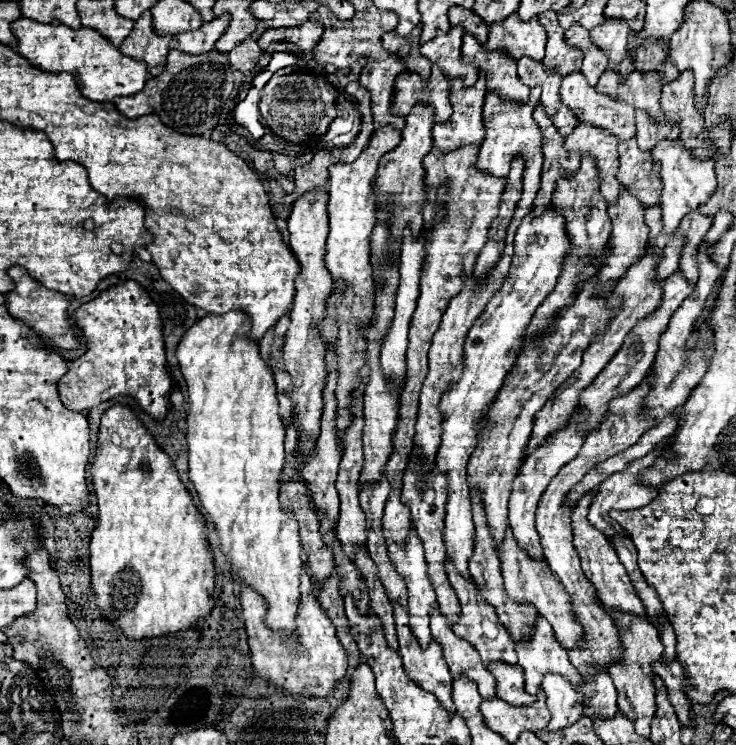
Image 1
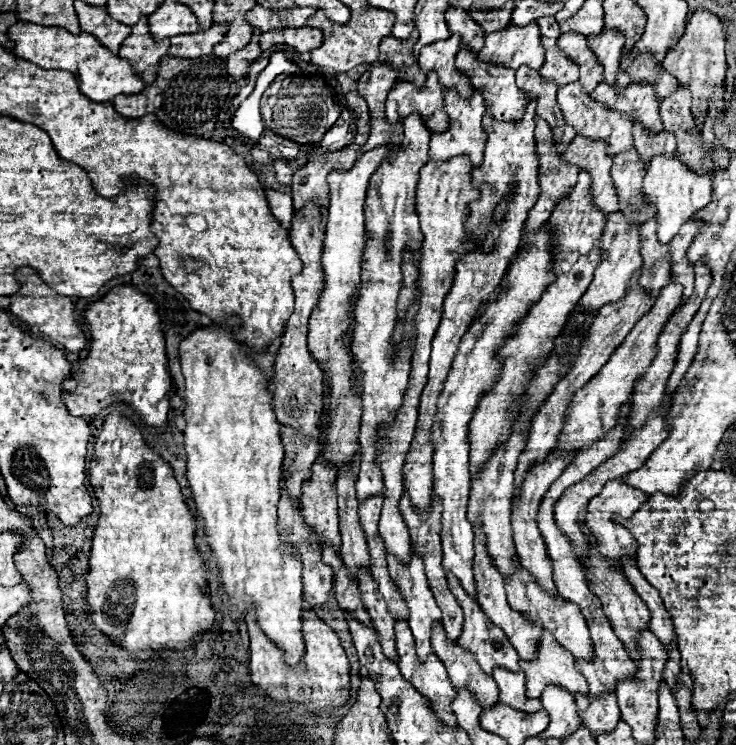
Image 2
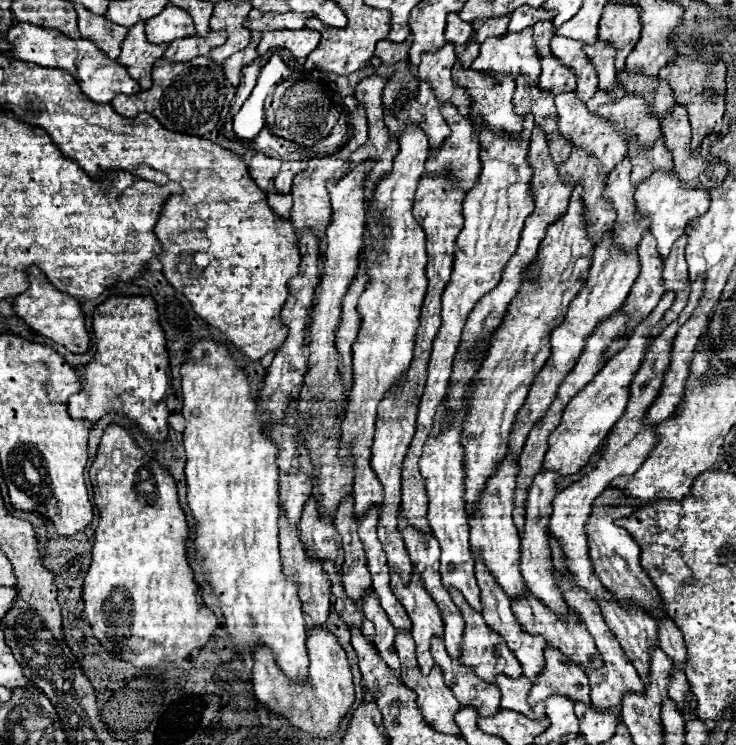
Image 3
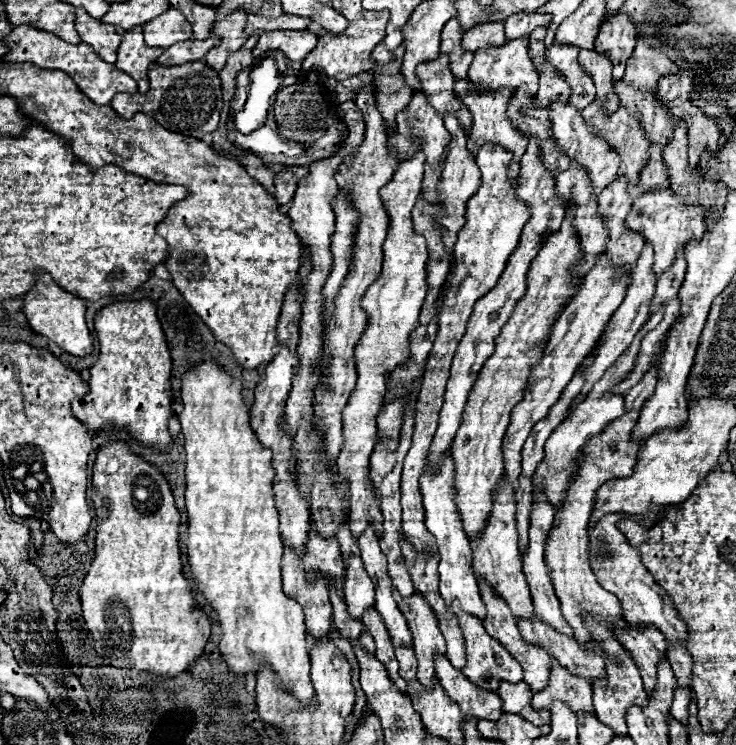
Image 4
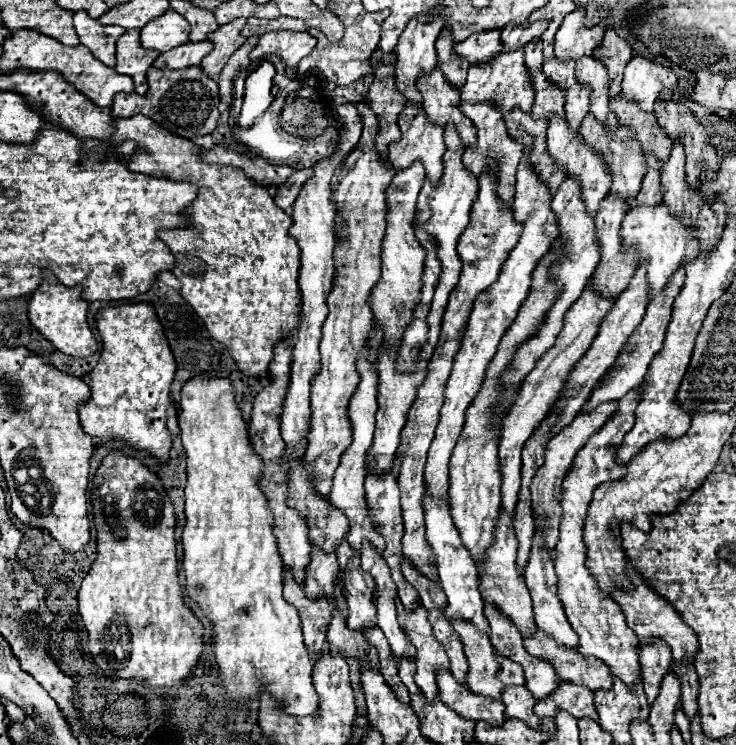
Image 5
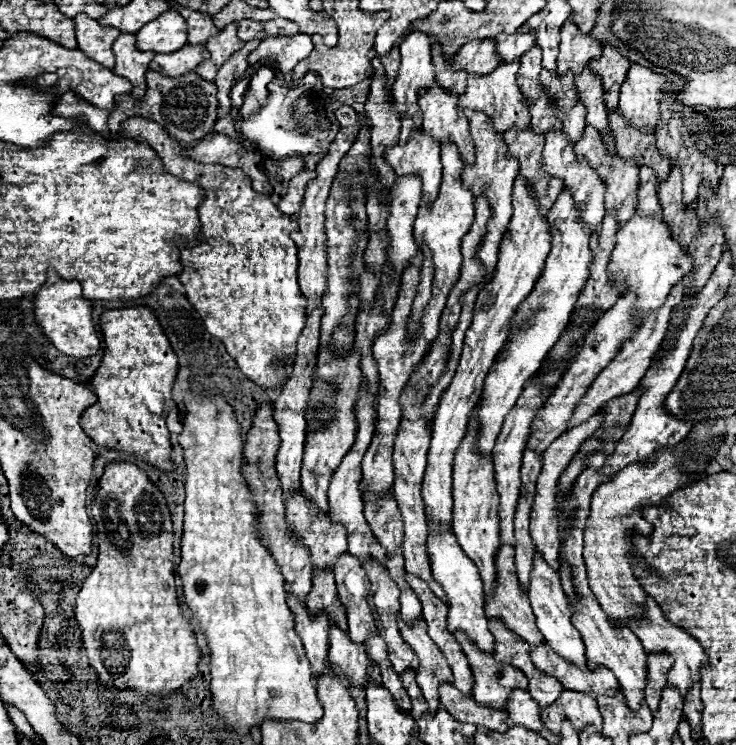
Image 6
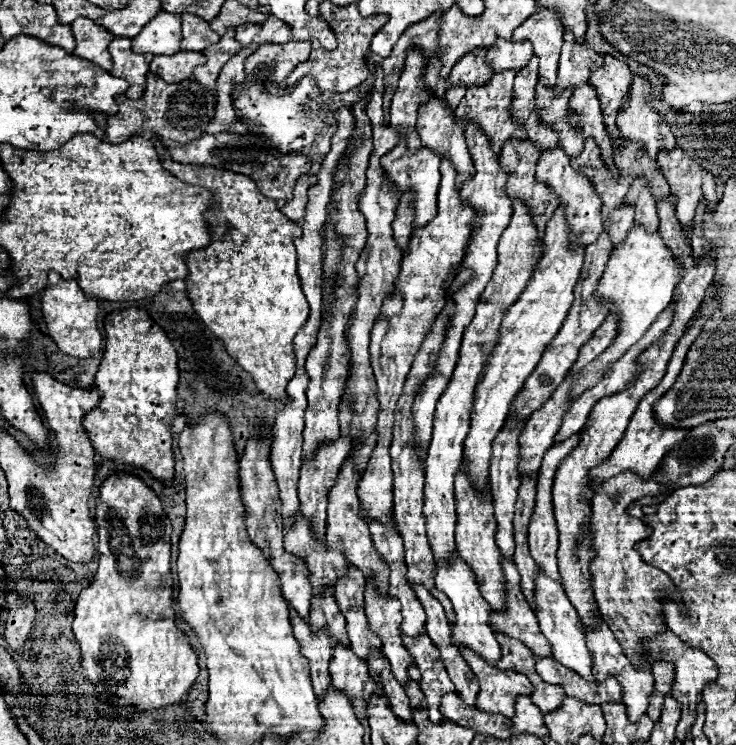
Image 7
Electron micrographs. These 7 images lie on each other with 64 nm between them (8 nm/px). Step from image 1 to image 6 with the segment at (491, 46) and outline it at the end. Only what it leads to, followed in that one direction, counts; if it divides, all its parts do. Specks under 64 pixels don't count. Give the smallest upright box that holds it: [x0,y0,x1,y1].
[458,60,530,132]

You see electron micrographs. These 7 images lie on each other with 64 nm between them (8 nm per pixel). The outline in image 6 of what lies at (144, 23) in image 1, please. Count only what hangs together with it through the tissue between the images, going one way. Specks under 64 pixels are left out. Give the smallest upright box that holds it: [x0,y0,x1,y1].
[112,34,154,98]

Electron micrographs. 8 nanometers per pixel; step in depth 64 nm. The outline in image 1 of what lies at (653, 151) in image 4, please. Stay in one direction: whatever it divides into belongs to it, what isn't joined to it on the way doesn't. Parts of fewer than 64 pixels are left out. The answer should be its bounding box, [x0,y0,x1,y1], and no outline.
[636,110,680,150]

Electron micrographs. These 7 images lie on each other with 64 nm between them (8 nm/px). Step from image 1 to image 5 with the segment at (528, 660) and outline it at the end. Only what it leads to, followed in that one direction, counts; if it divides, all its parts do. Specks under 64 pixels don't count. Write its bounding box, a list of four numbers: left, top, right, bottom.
[534,678,598,722]

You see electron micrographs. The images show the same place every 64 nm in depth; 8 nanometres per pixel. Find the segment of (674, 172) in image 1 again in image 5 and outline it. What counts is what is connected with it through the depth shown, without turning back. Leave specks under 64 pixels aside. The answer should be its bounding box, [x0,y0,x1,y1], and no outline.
[622,202,700,300]

